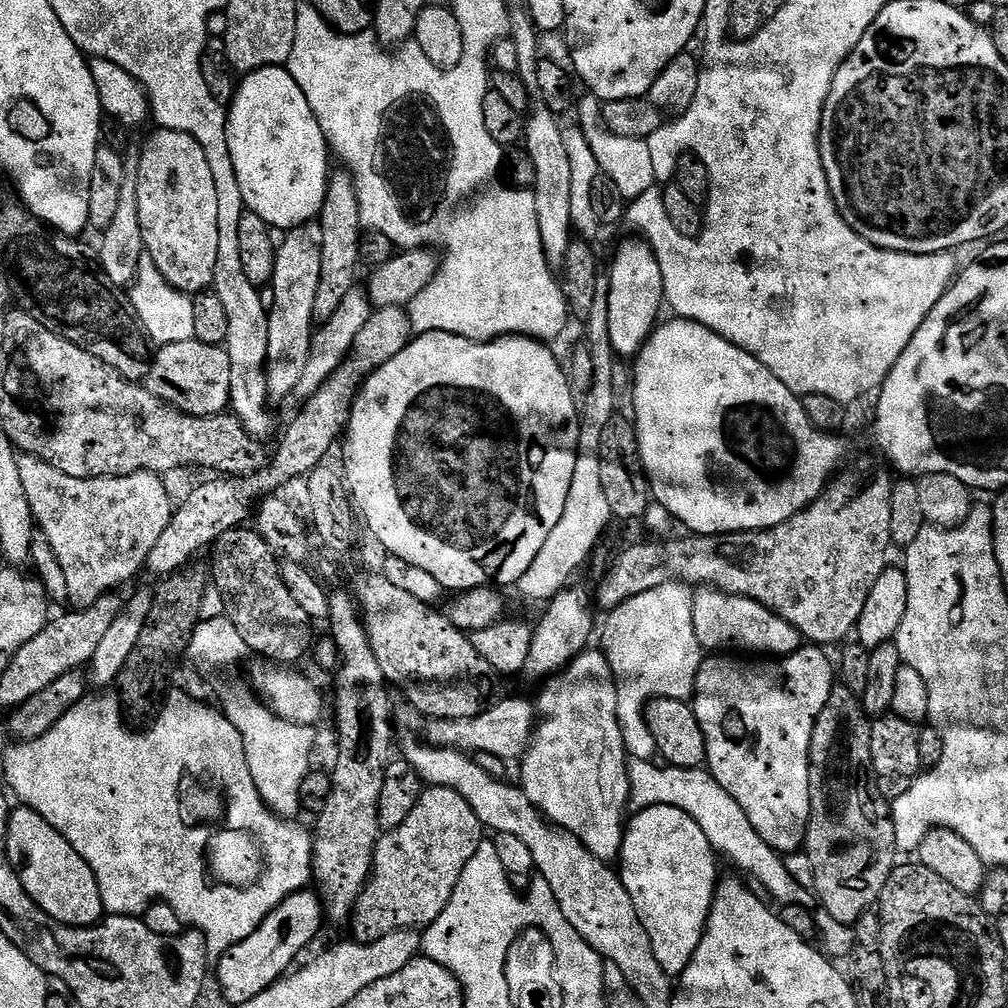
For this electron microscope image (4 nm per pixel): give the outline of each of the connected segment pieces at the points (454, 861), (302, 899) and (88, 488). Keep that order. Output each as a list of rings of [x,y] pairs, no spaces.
[[[425,787],[420,795],[418,806],[410,810],[410,818],[402,822],[402,826],[385,831],[376,844],[376,852],[372,856],[372,874],[368,884],[358,898],[356,909],[350,917],[355,943],[370,944],[378,938],[386,938],[386,934],[394,934],[405,930],[423,930],[433,924],[446,910],[450,898],[454,894],[454,886],[458,886],[458,878],[462,878],[462,870],[470,858],[478,850],[478,846],[486,839],[486,829],[478,814],[470,808],[470,802],[449,788]]]
[[[305,890],[288,896],[242,942],[230,946],[214,964],[214,980],[220,983],[220,992],[228,1004],[243,1006],[250,998],[258,998],[293,967],[292,963],[304,952],[304,947],[326,924],[324,902],[315,891]]]
[[[24,454],[19,461],[22,490],[30,498],[30,510],[39,531],[46,534],[46,542],[54,546],[54,554],[62,562],[68,604],[73,609],[94,606],[98,598],[145,571],[150,550],[162,538],[162,530],[166,530],[174,511],[174,500],[172,504],[168,488],[157,473],[83,480],[54,470],[37,456]]]

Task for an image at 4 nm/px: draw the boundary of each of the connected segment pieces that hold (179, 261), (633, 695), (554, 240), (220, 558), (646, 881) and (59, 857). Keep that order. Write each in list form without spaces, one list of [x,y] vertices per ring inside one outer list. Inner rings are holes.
[[[160,128],[142,144],[140,153],[140,176],[138,177],[138,218],[142,218],[142,238],[144,239],[144,251],[154,258],[154,266],[162,270],[162,278],[170,282],[180,292],[195,294],[205,291],[215,281],[216,263],[218,262],[218,189],[214,186],[214,178],[210,174],[210,162],[206,162],[206,154],[202,154],[202,146],[190,134],[175,132],[169,128]]]
[[[663,584],[630,598],[607,613],[602,651],[616,675],[618,722],[632,760],[655,761],[658,756],[654,734],[650,734],[644,720],[648,701],[672,698],[688,702],[693,699],[702,659],[698,634],[694,634],[693,595],[693,589],[687,584]]]
[[[542,102],[527,113],[522,147],[534,162],[534,186],[530,189],[534,198],[534,210],[538,214],[538,234],[542,234],[542,250],[553,270],[563,269],[566,250],[574,239],[574,229],[570,210],[570,163],[562,142],[563,127],[557,113],[552,112]]]
[[[241,526],[230,530],[226,534],[222,534],[222,538],[218,538],[216,543],[210,549],[212,555],[212,568],[210,567],[210,580],[214,585],[214,592],[220,595],[220,600],[224,603],[222,608],[223,615],[227,616],[230,622],[234,622],[234,626],[238,626],[238,634],[242,634],[242,642],[246,642],[249,653],[255,654],[257,652],[260,656],[265,656],[268,660],[273,660],[273,665],[276,666],[296,666],[296,663],[303,658],[304,655],[309,655],[310,649],[314,644],[314,635],[312,636],[312,628],[314,628],[314,621],[308,617],[306,610],[302,610],[302,606],[298,606],[298,602],[294,602],[290,590],[286,586],[286,582],[282,582],[282,574],[280,573],[280,560],[274,549],[267,544],[267,542],[260,536],[260,533],[248,526]]]
[[[650,806],[627,821],[618,857],[618,873],[650,936],[654,958],[671,978],[684,973],[686,966],[690,966],[690,958],[694,958],[694,950],[698,950],[698,942],[702,942],[718,883],[716,860],[717,853],[712,851],[706,834],[702,834],[702,826],[698,826],[690,814],[674,810],[674,806]]]
[[[13,807],[6,843],[8,861],[20,875],[26,894],[30,894],[30,898],[50,914],[50,918],[69,924],[71,928],[90,928],[104,919],[106,913],[94,870],[90,870],[78,850],[74,850],[74,846],[70,846],[70,842],[66,842],[50,822],[46,822],[46,818],[32,808]]]

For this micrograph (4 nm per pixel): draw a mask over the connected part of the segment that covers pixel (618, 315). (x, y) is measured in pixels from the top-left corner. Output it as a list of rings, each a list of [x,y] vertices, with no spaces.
[[[632,238],[636,240],[624,240],[616,248],[616,257],[612,260],[612,269],[607,273],[610,278],[610,294],[608,295],[608,305],[610,306],[610,342],[617,357],[635,358],[640,355],[648,337],[652,335],[661,319],[660,307],[665,307],[664,298],[664,272],[660,268],[660,257],[652,249],[652,245],[642,238]]]

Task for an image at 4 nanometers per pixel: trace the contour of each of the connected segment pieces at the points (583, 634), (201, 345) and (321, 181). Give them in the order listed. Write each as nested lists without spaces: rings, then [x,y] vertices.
[[[569,586],[559,592],[552,600],[547,601],[544,617],[535,621],[530,642],[530,654],[526,658],[523,675],[532,680],[547,681],[561,673],[575,656],[589,647],[592,640],[592,612],[594,600],[584,588]]]
[[[197,340],[170,342],[155,349],[146,387],[160,400],[191,416],[219,416],[230,404],[230,354],[227,347]]]
[[[284,66],[260,68],[247,73],[241,80],[244,81],[227,114],[230,158],[234,158],[234,170],[238,174],[238,187],[242,189],[245,209],[258,214],[258,218],[265,220],[269,228],[287,230],[313,223],[319,217],[326,198],[330,149],[322,134],[322,126],[318,126],[318,118],[314,118],[314,110],[310,110],[310,102],[306,102],[306,94],[298,90],[298,82],[294,82]]]

